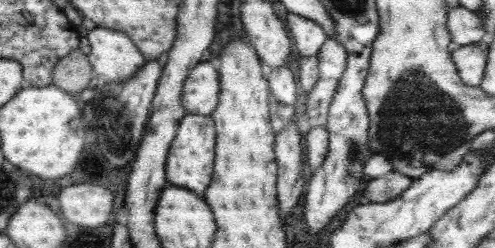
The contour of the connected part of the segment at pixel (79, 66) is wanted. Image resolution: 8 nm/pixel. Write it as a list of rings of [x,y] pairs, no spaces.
[[[79,47],[62,57],[52,73],[52,84],[73,95],[89,87],[95,75],[87,55]]]

